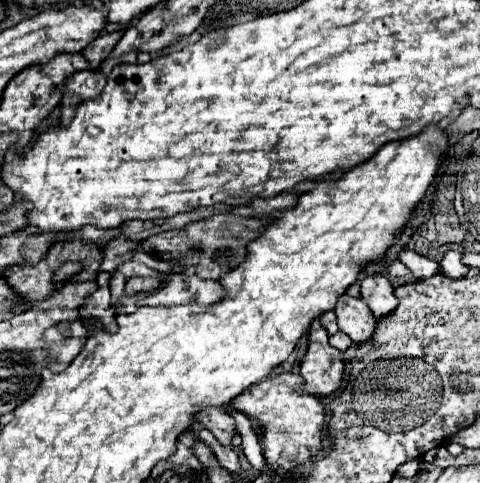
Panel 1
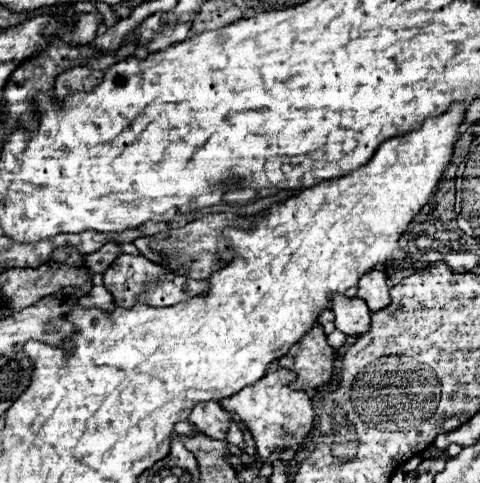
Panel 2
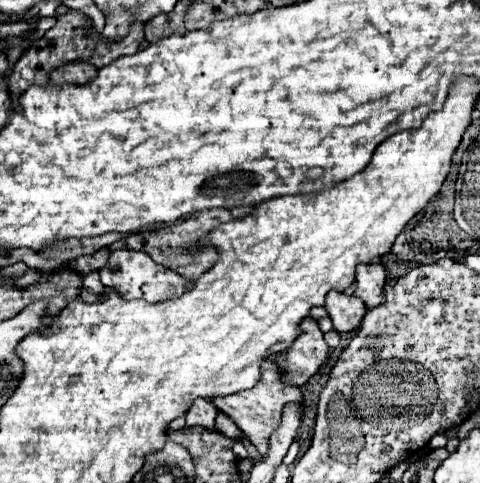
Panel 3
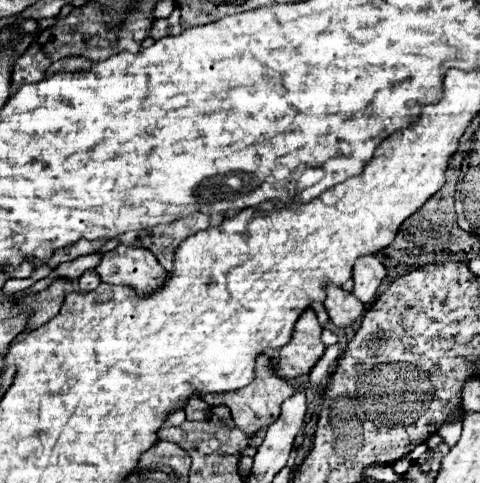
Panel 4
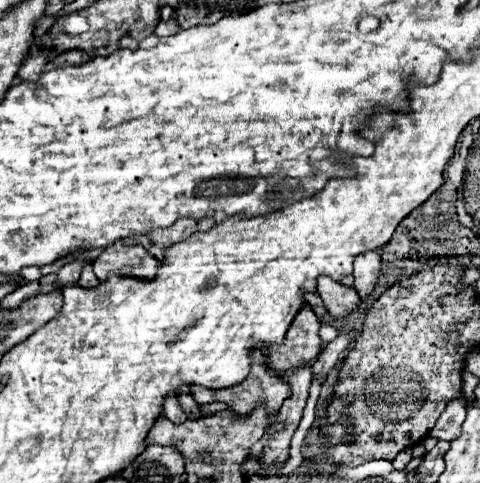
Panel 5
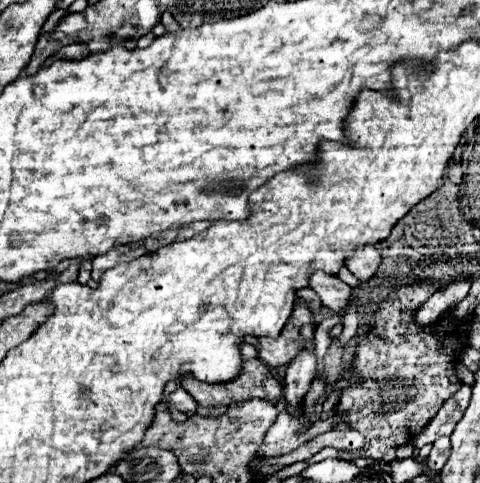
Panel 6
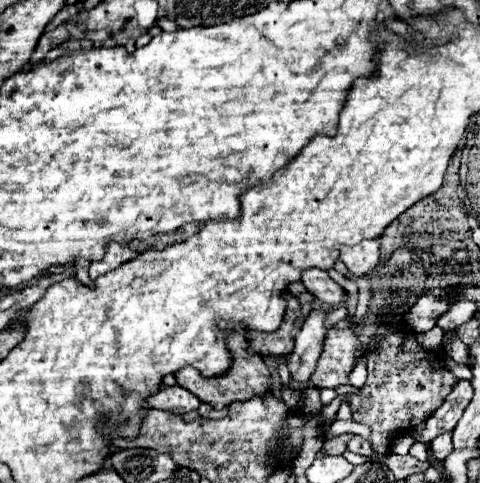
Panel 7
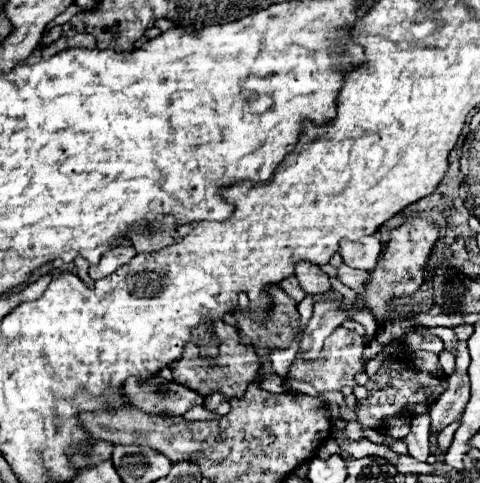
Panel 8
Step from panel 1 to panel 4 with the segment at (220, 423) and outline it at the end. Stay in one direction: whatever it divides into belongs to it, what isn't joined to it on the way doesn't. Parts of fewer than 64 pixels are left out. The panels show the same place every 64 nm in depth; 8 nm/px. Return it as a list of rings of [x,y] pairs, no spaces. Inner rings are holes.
[[[190,396],[188,402],[186,402],[186,406],[184,406],[184,412],[188,414],[188,420],[206,420],[210,408],[198,396]]]

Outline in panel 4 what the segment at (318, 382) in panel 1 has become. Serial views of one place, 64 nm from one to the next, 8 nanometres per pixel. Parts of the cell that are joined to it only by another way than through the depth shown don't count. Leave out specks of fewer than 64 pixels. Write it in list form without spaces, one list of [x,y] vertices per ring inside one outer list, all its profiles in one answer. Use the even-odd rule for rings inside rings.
[[[306,308],[294,326],[290,342],[278,350],[278,362],[274,366],[276,376],[296,378],[300,374],[310,374],[312,366],[324,354],[320,332],[322,326],[316,314],[312,308]]]

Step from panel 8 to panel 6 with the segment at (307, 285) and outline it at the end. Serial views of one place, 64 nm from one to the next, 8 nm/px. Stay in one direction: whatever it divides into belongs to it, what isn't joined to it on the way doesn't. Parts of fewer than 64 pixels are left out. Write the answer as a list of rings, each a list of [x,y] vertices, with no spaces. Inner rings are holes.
[[[322,270],[314,272],[308,280],[310,288],[320,296],[322,304],[328,306],[334,312],[340,312],[342,308],[348,306],[350,298],[352,298],[352,288],[348,284],[344,284],[340,278],[330,276]]]

